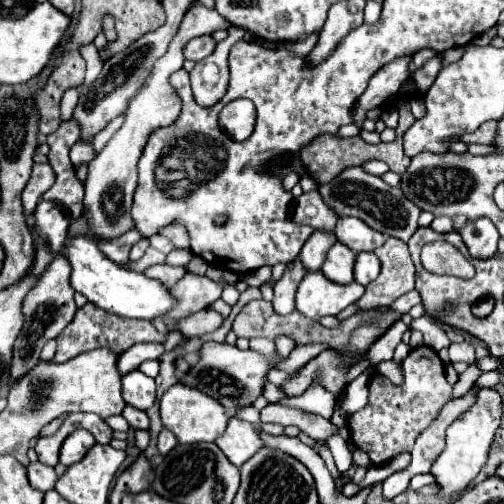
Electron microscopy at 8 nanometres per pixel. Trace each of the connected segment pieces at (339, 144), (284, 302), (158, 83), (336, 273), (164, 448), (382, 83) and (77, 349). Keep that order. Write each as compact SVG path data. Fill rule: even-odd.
M399 100L398 106L399 120L398 126L395 129L396 138L391 144L367 144L361 140L361 136L355 136L355 138L341 138L341 136L333 136L333 134L323 134L323 136L317 136L309 146L303 148L303 154L301 154L301 162L305 164L305 170L307 174L317 180L317 184L329 184L335 176L339 176L339 172L343 168L353 168L353 166L363 166L367 160L383 160L389 164L389 168L397 174L403 174L405 172L405 166L403 166L403 140L401 136L405 134L407 128L411 128L411 125L415 122L415 118L409 108L409 102L407 100Z
M293 260L287 264L281 280L273 286L273 290L275 290L273 306L275 306L277 314L285 316L295 310L295 290L305 274L307 274L307 268L299 260Z
M195 6L191 8L185 18L181 20L181 26L175 34L175 38L169 44L169 50L165 56L161 56L153 68L149 78L145 80L147 84L129 100L127 110L125 110L125 122L123 126L111 136L111 140L105 144L105 148L89 162L89 174L85 182L85 206L81 218L71 224L69 236L103 236L103 238L113 238L121 236L125 230L133 228L131 220L131 203L138 184L137 165L141 152L149 140L149 136L163 126L169 126L177 122L181 114L181 98L169 84L169 76L177 70L183 68L183 48L189 40L201 36L201 34L213 34L217 30L227 30L231 24L215 10L215 8L205 8L205 6Z
M335 242L329 252L327 252L327 260L321 268L321 272L337 282L337 284L349 284L353 280L353 264L355 264L355 252L351 248L347 248L341 242Z
M163 428L161 434L159 434L159 442L157 442L157 446L159 446L159 452L161 452L161 454L167 454L171 448L177 446L177 438L175 438L175 434L169 432L167 428Z
M401 56L399 60L393 60L389 64L385 64L385 68L381 68L381 72L377 72L371 80L369 86L365 90L365 94L361 96L357 108L355 108L355 124L361 126L365 120L365 112L371 108L377 108L381 102L385 102L389 96L397 94L399 86L409 78L409 62L413 56Z
M85 304L83 308L77 310L73 322L57 336L57 354L53 358L53 362L65 362L73 356L79 356L83 352L95 350L95 348L111 348L111 352L115 354L123 354L125 350L129 350L133 344L137 342L157 342L163 344L165 342L165 334L157 332L155 326L149 320L129 320L117 314L109 314L101 308L97 308L95 304Z

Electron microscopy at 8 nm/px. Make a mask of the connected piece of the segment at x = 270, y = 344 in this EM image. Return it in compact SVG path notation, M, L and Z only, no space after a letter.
M253 338L249 340L249 348L255 352L261 352L263 356L273 356L275 343L269 338Z

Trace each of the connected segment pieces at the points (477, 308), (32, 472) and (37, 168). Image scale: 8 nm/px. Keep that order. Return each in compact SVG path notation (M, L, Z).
M485 298L485 300L481 300L481 302L477 302L477 304L473 304L473 308L471 308L471 312L477 316L477 318L485 318L485 316L489 316L491 314L491 310L493 310L493 306L495 306L495 302L493 302L493 298Z
M31 462L27 466L27 476L29 476L31 486L37 488L37 490L41 490L41 492L53 490L55 488L55 482L57 482L55 468L53 466L47 466L43 462Z
M33 164L33 174L23 190L23 212L25 216L31 216L35 212L37 202L41 196L53 186L55 172L49 164Z

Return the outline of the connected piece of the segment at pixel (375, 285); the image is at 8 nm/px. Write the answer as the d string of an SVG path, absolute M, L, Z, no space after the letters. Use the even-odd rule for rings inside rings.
M389 238L375 254L381 260L381 274L365 286L365 294L355 304L359 312L389 306L393 300L415 288L415 266L405 242Z

